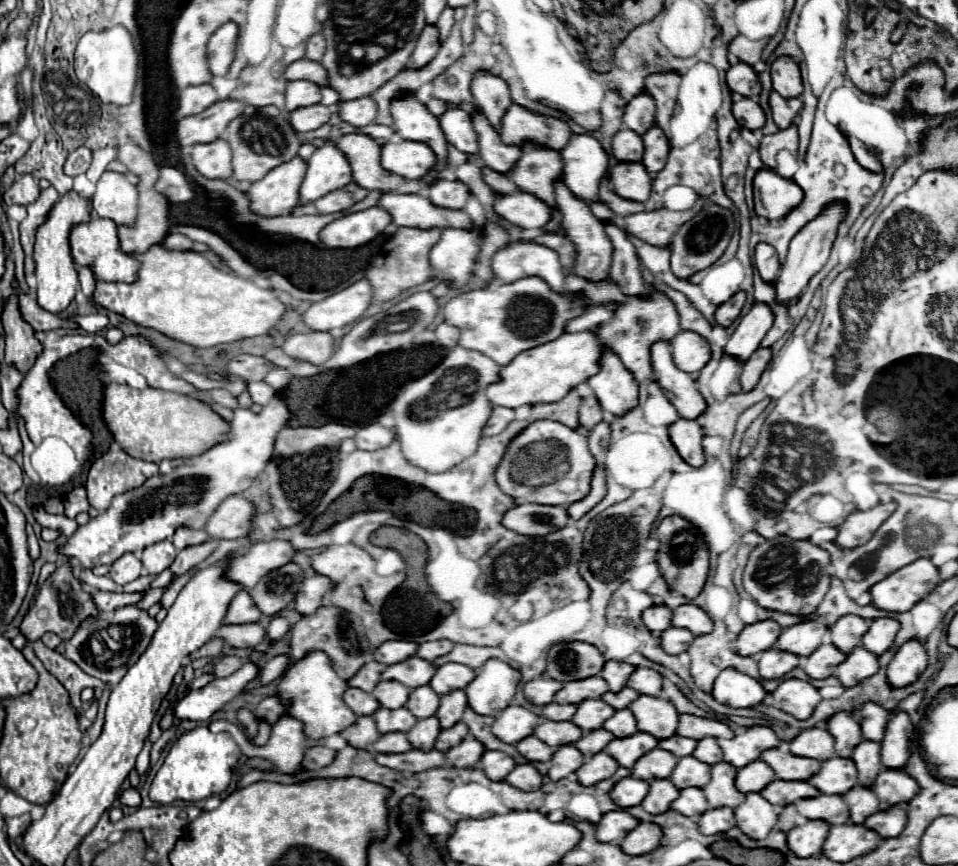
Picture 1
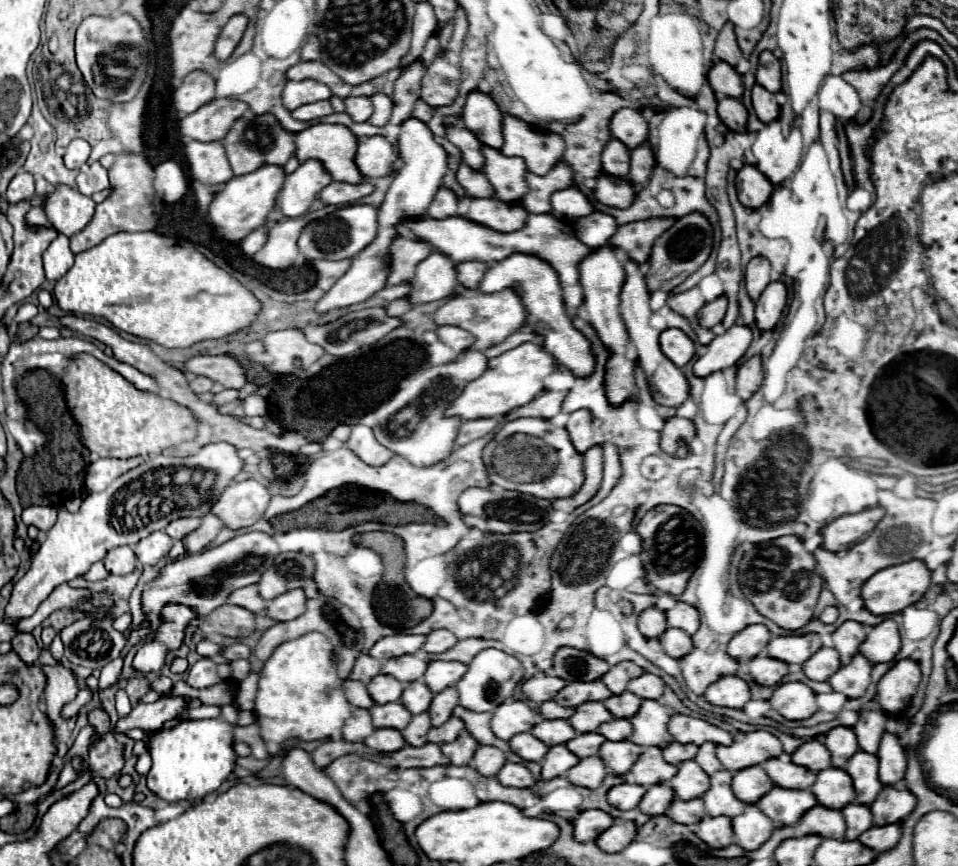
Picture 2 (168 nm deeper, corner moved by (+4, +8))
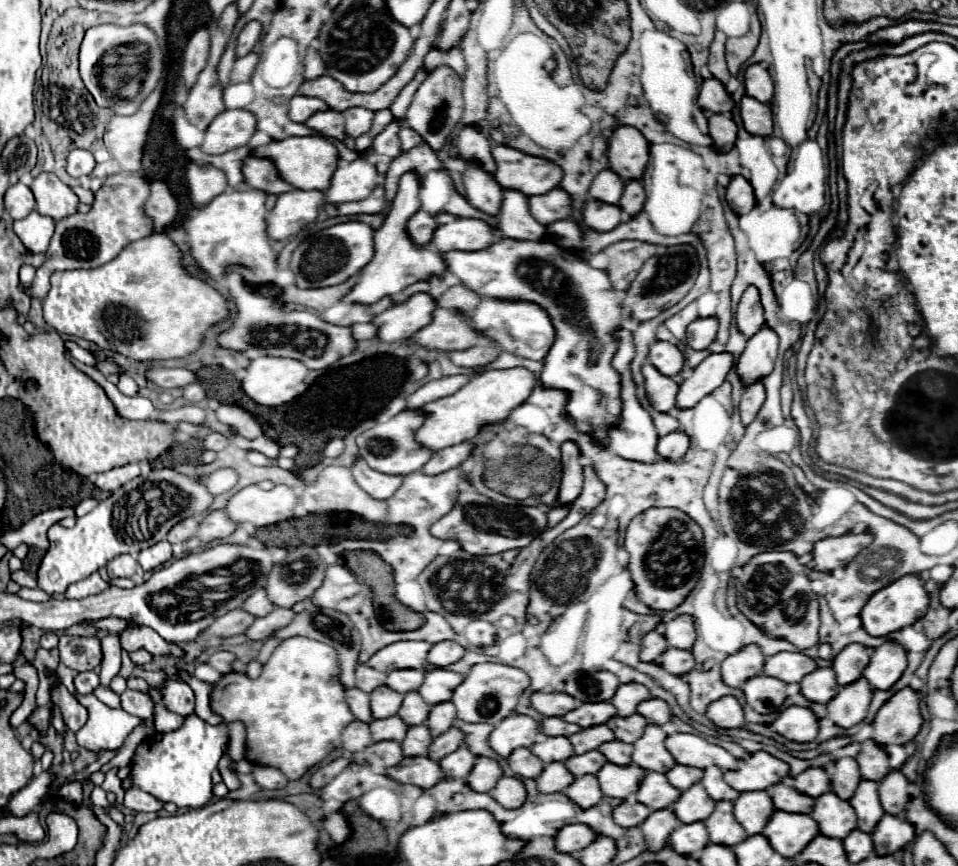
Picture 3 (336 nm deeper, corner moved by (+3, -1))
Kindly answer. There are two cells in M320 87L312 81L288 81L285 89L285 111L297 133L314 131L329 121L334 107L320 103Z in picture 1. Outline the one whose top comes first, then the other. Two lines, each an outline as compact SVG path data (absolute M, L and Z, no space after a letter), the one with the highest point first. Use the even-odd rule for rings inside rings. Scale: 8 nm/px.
M299 80L288 81L285 89L285 111L293 113L302 107L309 105L317 105L320 103L322 95L320 95L320 87L312 81Z
M321 103L302 107L293 113L287 113L293 129L297 133L314 131L329 121L330 116L336 112L334 107L326 107Z

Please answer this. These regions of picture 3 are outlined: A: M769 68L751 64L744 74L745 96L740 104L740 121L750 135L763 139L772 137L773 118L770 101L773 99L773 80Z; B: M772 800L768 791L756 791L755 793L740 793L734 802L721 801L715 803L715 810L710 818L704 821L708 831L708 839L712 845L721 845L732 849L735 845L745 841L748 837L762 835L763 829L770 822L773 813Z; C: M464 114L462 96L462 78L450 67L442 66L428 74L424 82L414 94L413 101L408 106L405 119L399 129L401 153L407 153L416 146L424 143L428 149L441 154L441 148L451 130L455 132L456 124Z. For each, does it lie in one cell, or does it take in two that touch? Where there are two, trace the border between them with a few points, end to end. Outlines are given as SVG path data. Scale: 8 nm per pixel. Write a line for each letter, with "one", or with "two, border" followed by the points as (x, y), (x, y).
A: two, border (745, 95), (757, 99), (769, 103)
B: two, border (734, 802), (733, 814), (735, 820), (748, 836)
C: two, border (403, 125), (412, 129), (423, 142)

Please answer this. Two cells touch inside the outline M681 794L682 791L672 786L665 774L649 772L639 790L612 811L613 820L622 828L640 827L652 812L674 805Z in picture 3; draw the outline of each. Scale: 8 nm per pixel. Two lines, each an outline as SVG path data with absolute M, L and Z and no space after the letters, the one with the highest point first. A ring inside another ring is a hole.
M649 772L632 795L632 799L645 805L650 810L669 809L682 794L681 790L672 786L665 774Z
M628 798L621 802L612 812L613 820L618 826L632 828L633 826L640 827L654 810L650 810L647 806L640 805L634 799Z

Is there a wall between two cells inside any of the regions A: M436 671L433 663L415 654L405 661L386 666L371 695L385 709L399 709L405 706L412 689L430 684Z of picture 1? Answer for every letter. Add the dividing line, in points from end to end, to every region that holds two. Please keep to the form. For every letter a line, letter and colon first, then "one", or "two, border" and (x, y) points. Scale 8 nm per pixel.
A: two, border (381, 680), (397, 680), (410, 690)

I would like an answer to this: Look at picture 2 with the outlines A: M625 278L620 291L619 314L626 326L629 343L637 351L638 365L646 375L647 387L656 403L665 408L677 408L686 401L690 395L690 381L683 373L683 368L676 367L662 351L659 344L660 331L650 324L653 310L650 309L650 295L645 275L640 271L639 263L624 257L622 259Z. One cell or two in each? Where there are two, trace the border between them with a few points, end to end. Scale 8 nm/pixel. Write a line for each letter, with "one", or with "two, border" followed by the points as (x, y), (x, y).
A: one

